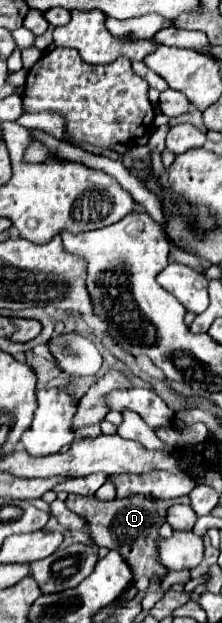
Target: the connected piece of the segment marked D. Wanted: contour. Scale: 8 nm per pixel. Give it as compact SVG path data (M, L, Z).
M69 496L65 500L67 508L79 516L83 516L89 522L89 534L91 540L97 546L107 546L111 550L119 550L125 560L131 564L135 572L135 588L139 592L147 592L151 580L165 578L167 568L159 564L159 552L155 552L155 542L157 542L157 530L159 524L165 522L167 508L173 504L189 504L189 498L177 498L177 500L155 500L151 496L129 496L123 500L111 500L111 502L101 502L95 496Z

